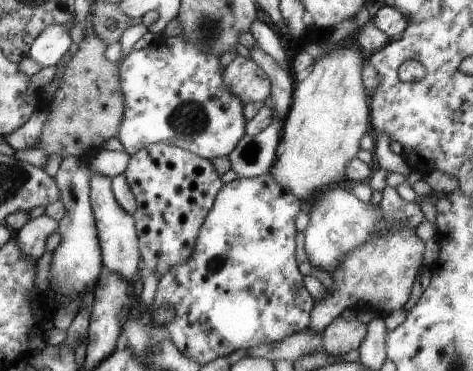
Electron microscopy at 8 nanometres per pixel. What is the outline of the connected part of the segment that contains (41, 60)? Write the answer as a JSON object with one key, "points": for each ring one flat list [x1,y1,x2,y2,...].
{"points":[[64,24,48,25,30,43,26,57,44,69,44,67,55,65,67,52,70,43,69,31,66,31]]}

